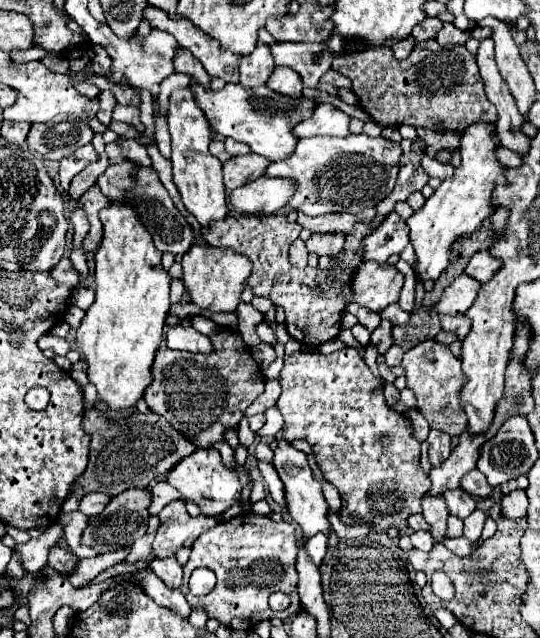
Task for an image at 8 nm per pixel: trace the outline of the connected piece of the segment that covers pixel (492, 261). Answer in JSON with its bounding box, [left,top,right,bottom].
[464,251,500,283]

